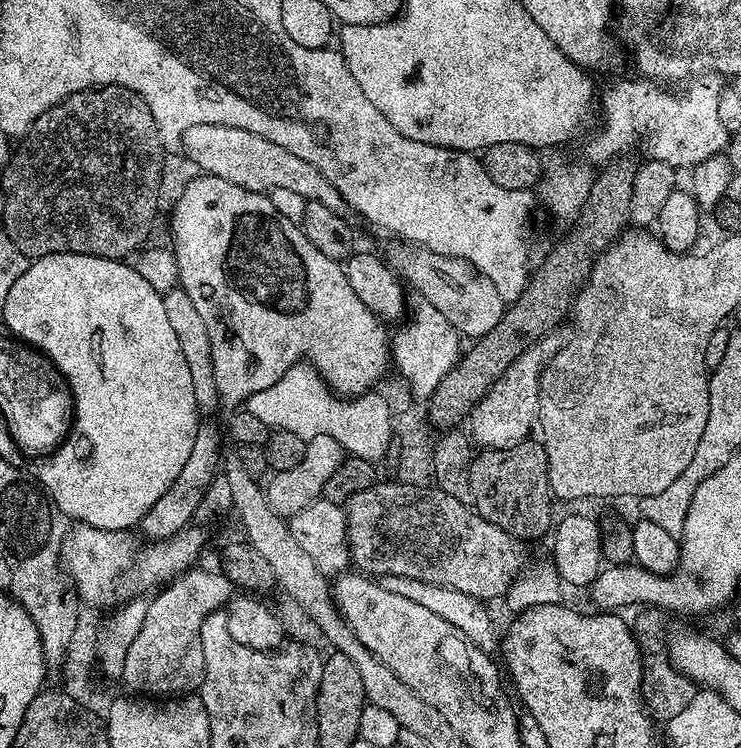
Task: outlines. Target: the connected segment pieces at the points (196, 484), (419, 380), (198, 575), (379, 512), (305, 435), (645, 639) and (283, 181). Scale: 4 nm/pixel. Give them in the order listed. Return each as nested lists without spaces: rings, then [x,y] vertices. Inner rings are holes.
[[[197,427],[196,437],[194,438],[194,447],[190,449],[190,458],[186,458],[186,462],[182,466],[182,470],[178,473],[178,478],[174,478],[174,486],[170,486],[170,490],[166,490],[166,494],[162,494],[162,498],[158,498],[158,502],[154,502],[154,506],[150,506],[150,510],[141,519],[138,525],[139,531],[144,531],[149,541],[153,540],[169,540],[170,537],[176,536],[179,532],[183,532],[196,520],[196,511],[198,506],[204,500],[204,495],[208,493],[208,488],[212,485],[212,479],[221,471],[222,459],[220,460],[220,436],[222,440],[222,432],[216,428]]]
[[[420,306],[413,314],[412,320],[405,319],[390,340],[390,360],[398,370],[404,371],[404,376],[412,382],[416,391],[431,391],[436,380],[441,379],[445,370],[450,370],[462,355],[462,337],[438,310]]]
[[[199,566],[189,568],[175,580],[163,585],[148,600],[146,622],[142,622],[142,630],[138,630],[130,650],[126,650],[122,677],[122,684],[128,687],[125,689],[152,698],[195,693],[204,680],[200,631],[206,618],[221,611],[233,595],[234,585],[224,577],[223,572],[207,572]]]
[[[383,487],[352,500],[348,554],[361,573],[373,578],[397,576],[408,580],[404,582],[453,588],[473,600],[489,602],[507,597],[509,588],[521,575],[524,548],[521,541],[510,534],[504,536],[436,492]]]
[[[307,362],[294,365],[274,386],[258,390],[246,401],[246,411],[255,414],[261,422],[266,422],[270,430],[298,434],[298,438],[308,441],[320,432],[332,433],[343,444],[358,449],[362,456],[376,456],[384,451],[387,437],[388,412],[376,396],[367,396],[353,404],[338,404],[335,394],[324,383],[320,373]]]
[[[649,607],[647,610],[640,610],[636,616],[636,621],[631,621],[630,627],[636,636],[636,641],[640,647],[640,661],[644,667],[644,677],[640,683],[640,694],[644,697],[644,707],[648,709],[653,721],[666,722],[674,718],[680,711],[686,710],[690,703],[690,698],[698,690],[698,685],[694,683],[686,674],[682,674],[672,664],[668,657],[668,640],[664,636],[665,613],[659,608]]]
[[[203,124],[190,126],[182,137],[182,149],[192,164],[197,164],[201,173],[218,178],[226,178],[226,182],[234,182],[234,186],[242,186],[251,192],[270,194],[275,188],[294,190],[294,194],[302,194],[304,201],[317,200],[322,206],[340,210],[345,207],[344,199],[338,190],[310,162],[302,162],[298,154],[286,150],[282,146],[274,146],[266,138],[258,134],[250,134],[250,130],[242,130],[225,124]]]

